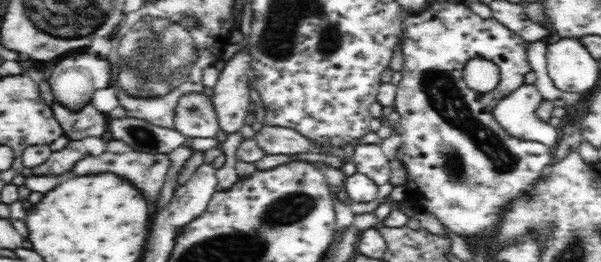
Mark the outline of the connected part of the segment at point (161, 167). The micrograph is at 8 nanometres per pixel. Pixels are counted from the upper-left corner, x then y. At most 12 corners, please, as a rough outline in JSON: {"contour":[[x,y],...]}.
{"contour":[[110,141],[74,175],[112,171],[158,201],[172,167],[167,153],[132,151]]}

